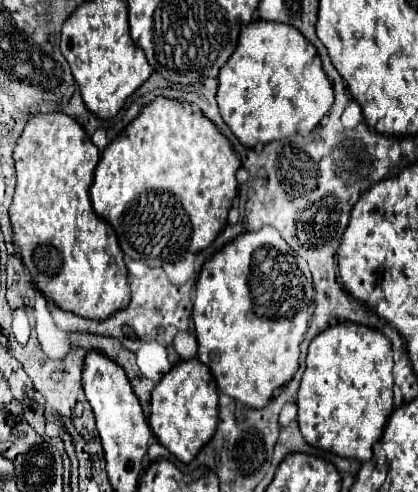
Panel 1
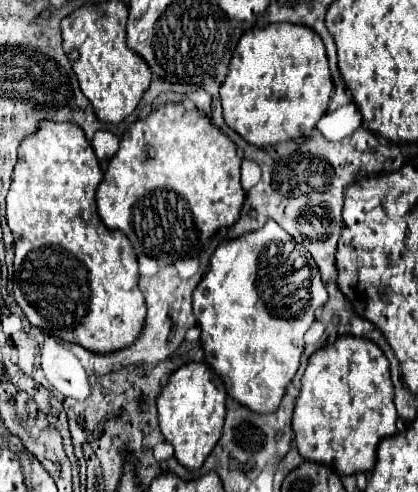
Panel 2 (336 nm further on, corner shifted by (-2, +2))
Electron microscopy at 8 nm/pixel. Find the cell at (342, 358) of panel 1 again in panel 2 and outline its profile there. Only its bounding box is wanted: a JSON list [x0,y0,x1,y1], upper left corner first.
[292,336,396,474]

